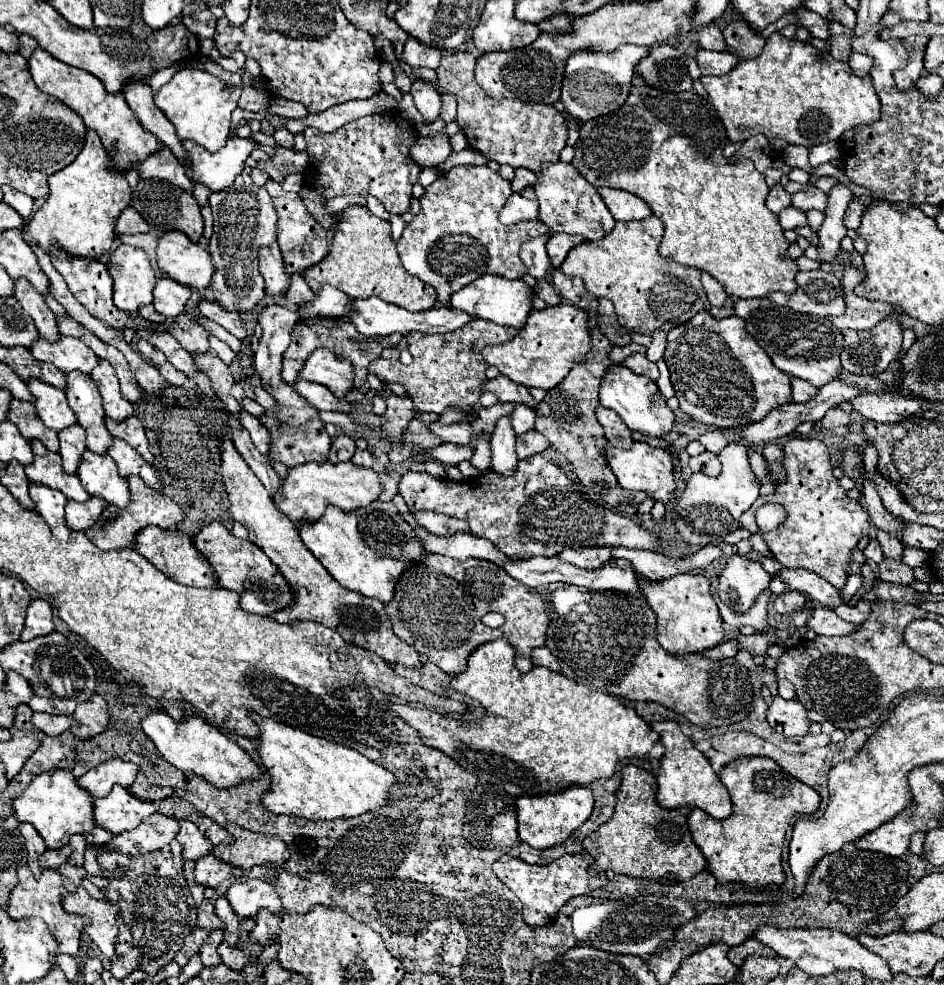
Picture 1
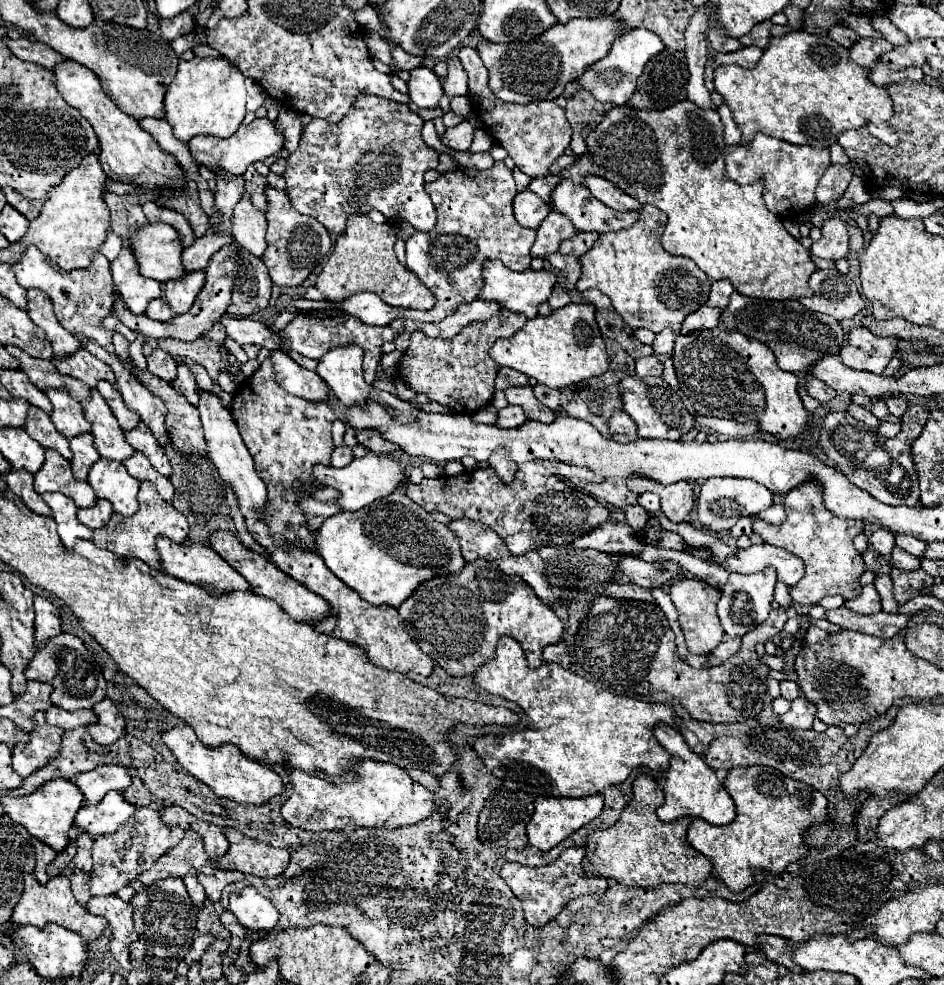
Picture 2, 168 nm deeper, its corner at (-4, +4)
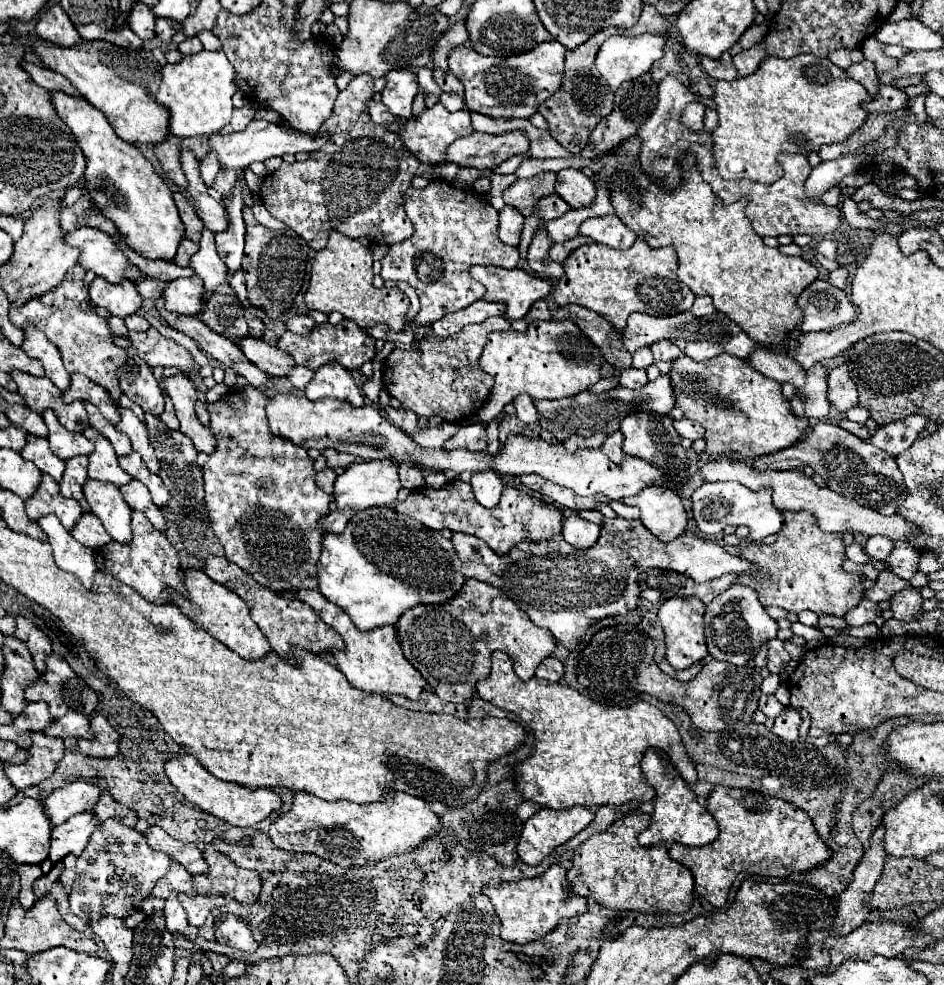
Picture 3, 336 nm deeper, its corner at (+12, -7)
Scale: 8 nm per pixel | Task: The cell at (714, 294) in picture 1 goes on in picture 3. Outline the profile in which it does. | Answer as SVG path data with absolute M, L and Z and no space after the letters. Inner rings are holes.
M696 297L696 301L694 301L694 305L690 307L690 311L692 311L696 317L712 315L712 311L714 311L714 305L712 305L712 297Z

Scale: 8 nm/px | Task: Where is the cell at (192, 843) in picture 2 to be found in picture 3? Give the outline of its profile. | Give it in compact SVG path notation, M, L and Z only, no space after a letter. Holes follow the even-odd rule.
M172 861L170 871L164 879L160 879L160 883L156 883L152 895L160 897L160 899L168 899L172 893L184 893L188 897L196 895L196 889L192 885L192 875L176 861Z

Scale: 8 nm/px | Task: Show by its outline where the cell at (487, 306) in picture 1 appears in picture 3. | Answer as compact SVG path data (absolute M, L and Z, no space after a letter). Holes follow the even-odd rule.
M476 265L470 269L470 273L476 281L480 281L486 287L486 295L484 295L486 301L504 301L508 305L506 307L506 319L522 319L528 313L528 309L532 307L532 303L538 299L544 299L552 289L550 281L534 277L534 275L530 275L518 267L516 269L502 269L502 267Z

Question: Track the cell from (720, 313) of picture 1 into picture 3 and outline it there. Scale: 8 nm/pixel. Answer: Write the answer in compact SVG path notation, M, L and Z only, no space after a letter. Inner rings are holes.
M666 339L654 343L652 353L654 353L654 361L674 361L682 355L682 351L672 341L666 341Z

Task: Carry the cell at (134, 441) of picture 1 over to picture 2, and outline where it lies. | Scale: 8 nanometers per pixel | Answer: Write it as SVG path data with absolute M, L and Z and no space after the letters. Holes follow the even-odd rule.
M140 422L136 428L124 432L124 436L126 436L128 444L130 444L134 450L142 452L142 454L150 460L150 464L152 464L162 476L170 476L170 472L172 472L172 470L170 470L170 462L168 462L166 454L162 452L158 440L152 436L152 432L150 432L148 426L144 426L144 424Z

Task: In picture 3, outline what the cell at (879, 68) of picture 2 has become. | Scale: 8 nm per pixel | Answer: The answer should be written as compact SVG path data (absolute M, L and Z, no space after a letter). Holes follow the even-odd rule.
M880 85L878 97L874 97L870 103L862 103L862 109L870 115L878 115L878 113L898 111L906 103L908 103L908 95L904 91L900 91L894 85Z

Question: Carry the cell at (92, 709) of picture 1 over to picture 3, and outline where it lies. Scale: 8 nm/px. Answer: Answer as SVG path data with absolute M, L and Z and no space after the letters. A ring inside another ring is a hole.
M94 715L92 719L92 731L94 731L94 739L78 739L78 747L80 753L86 757L116 757L118 755L118 733L116 729L102 717L102 715Z

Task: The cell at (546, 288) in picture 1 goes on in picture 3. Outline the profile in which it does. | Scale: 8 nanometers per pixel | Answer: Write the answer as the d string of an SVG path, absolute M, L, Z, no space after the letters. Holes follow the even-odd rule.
M536 301L532 307L530 307L530 311L528 311L528 315L524 317L528 323L530 321L534 321L534 319L544 319L544 321L548 321L550 319L550 311L548 311L548 307L546 307L546 301Z

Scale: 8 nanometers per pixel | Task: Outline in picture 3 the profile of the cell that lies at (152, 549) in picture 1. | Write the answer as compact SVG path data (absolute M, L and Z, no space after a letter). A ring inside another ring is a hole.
M188 569L184 573L184 585L190 593L190 599L184 599L176 593L172 597L174 597L174 603L180 607L180 611L186 617L194 619L196 625L204 627L204 631L212 633L212 637L216 637L220 643L224 643L232 651L240 653L246 661L260 661L272 653L268 639L262 635L258 625L250 617L248 605L234 591L226 589L224 585L218 585L208 575L204 575L202 571L196 571L196 569Z

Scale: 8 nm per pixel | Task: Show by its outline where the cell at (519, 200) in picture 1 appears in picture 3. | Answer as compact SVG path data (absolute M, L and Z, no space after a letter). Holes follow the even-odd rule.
M504 207L500 211L500 219L498 219L498 237L504 245L512 245L512 247L518 247L520 243L520 231L522 231L522 225L524 225L524 217L512 209L512 207Z

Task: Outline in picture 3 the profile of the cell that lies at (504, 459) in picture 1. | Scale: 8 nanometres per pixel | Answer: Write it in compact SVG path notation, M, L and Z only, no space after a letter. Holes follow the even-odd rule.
M492 471L474 473L470 485L472 485L472 491L474 491L478 503L480 503L482 507L488 507L488 509L496 507L496 503L498 503L498 499L500 499L500 493L502 493L502 489L504 489L502 479L500 479L496 473L492 473Z

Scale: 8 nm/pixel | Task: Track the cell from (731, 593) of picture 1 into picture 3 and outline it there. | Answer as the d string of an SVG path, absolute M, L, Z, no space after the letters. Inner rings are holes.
M734 583L728 591L724 591L712 603L706 605L704 621L708 653L714 659L728 661L732 665L746 665L750 659L756 657L760 645L774 639L778 633L778 623L768 617L768 613L758 601L756 591L738 583Z

